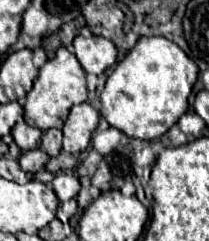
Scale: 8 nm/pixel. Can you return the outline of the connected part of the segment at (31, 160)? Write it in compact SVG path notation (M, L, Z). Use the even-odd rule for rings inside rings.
M36 148L36 150L22 152L22 156L20 156L18 162L20 162L20 166L22 166L24 172L28 172L28 174L36 174L36 172L44 170L48 158L50 158L48 154L44 154L40 148Z

